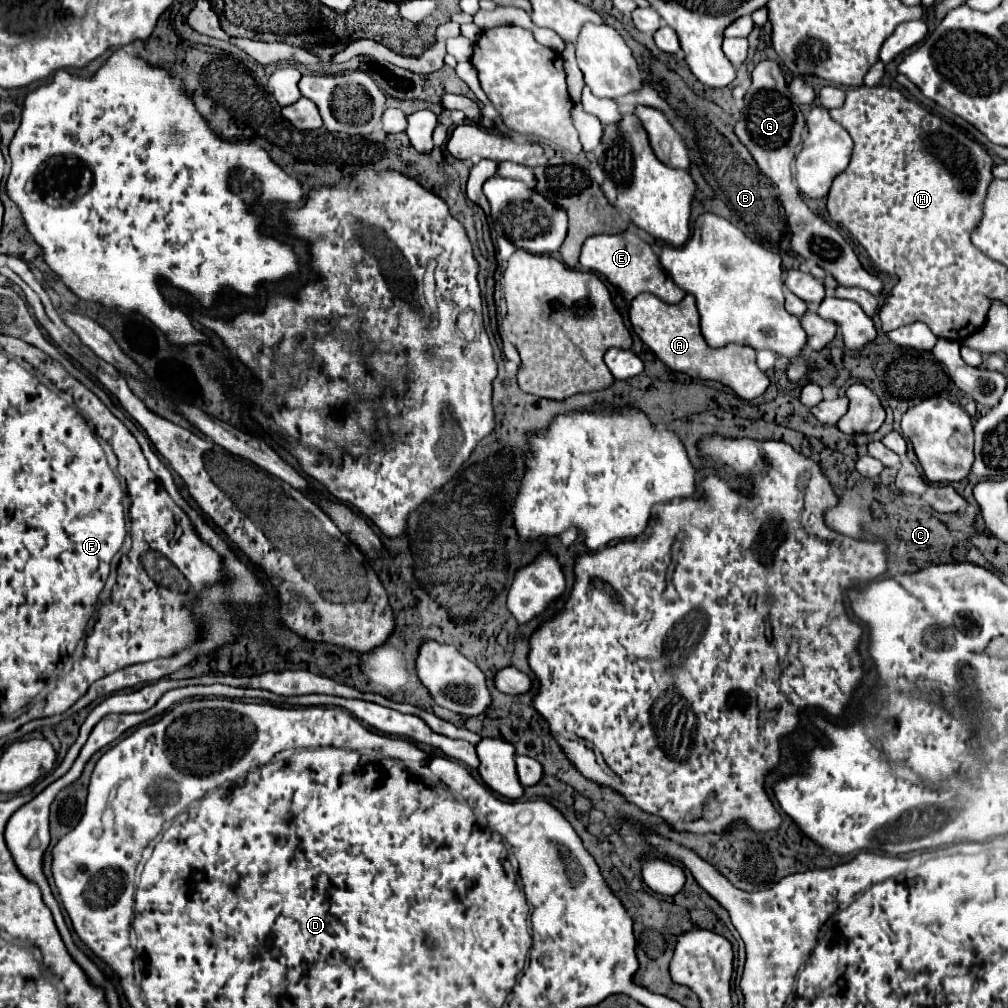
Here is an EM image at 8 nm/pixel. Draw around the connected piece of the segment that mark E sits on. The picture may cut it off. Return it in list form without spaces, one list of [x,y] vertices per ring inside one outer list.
[[[628,230],[622,234],[616,234],[616,236],[606,236],[606,234],[590,236],[582,246],[580,266],[584,270],[602,274],[612,286],[616,286],[622,292],[622,296],[626,300],[634,300],[638,294],[650,292],[668,304],[680,302],[680,288],[660,266],[654,250],[644,240],[640,240],[636,234],[630,234]]]

